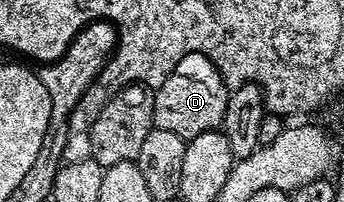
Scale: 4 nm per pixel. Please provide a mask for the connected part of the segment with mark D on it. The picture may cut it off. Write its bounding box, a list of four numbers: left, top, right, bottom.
[152,53,229,141]

